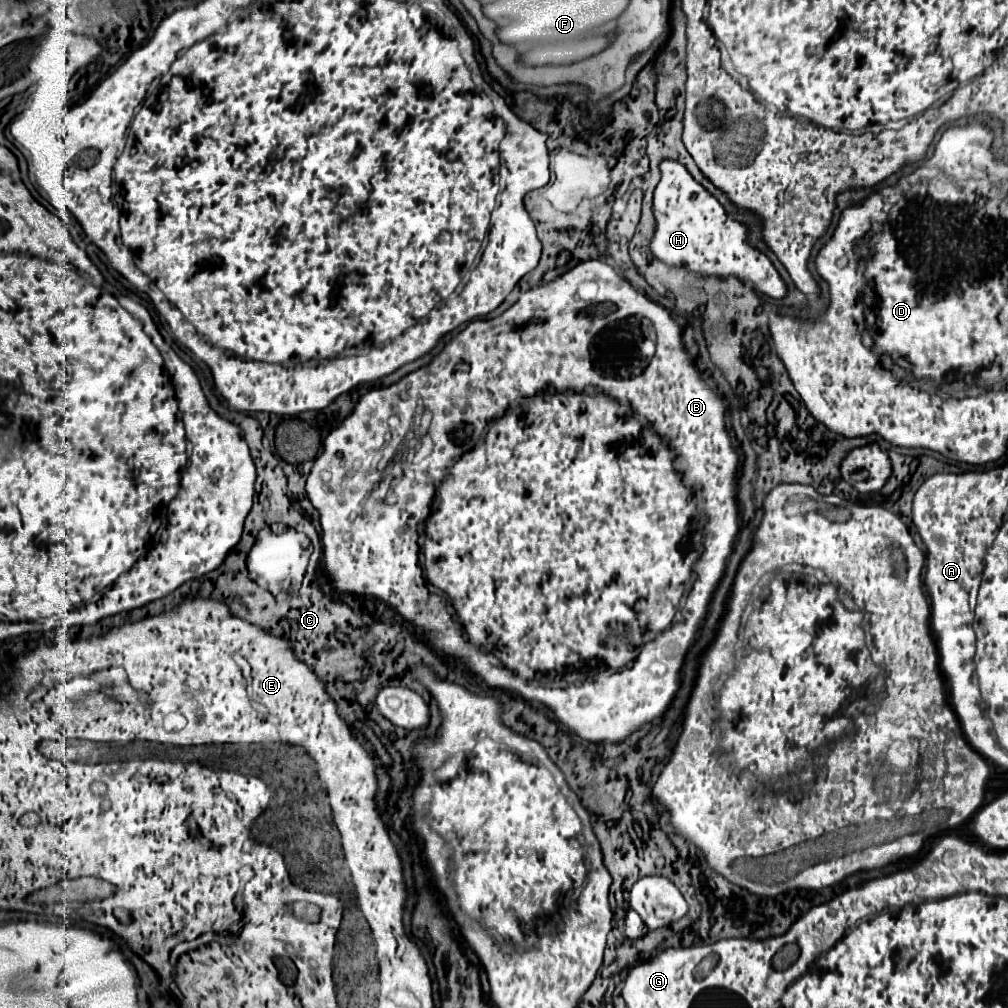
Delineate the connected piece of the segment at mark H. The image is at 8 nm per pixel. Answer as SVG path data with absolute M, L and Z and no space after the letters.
M664 160L660 170L662 180L654 192L654 216L658 220L658 232L650 242L652 254L670 266L682 264L700 274L716 274L720 278L738 276L742 282L766 296L784 298L786 286L782 278L762 252L750 248L746 242L746 226L740 226L734 218L726 216L718 200L710 196L682 164Z

